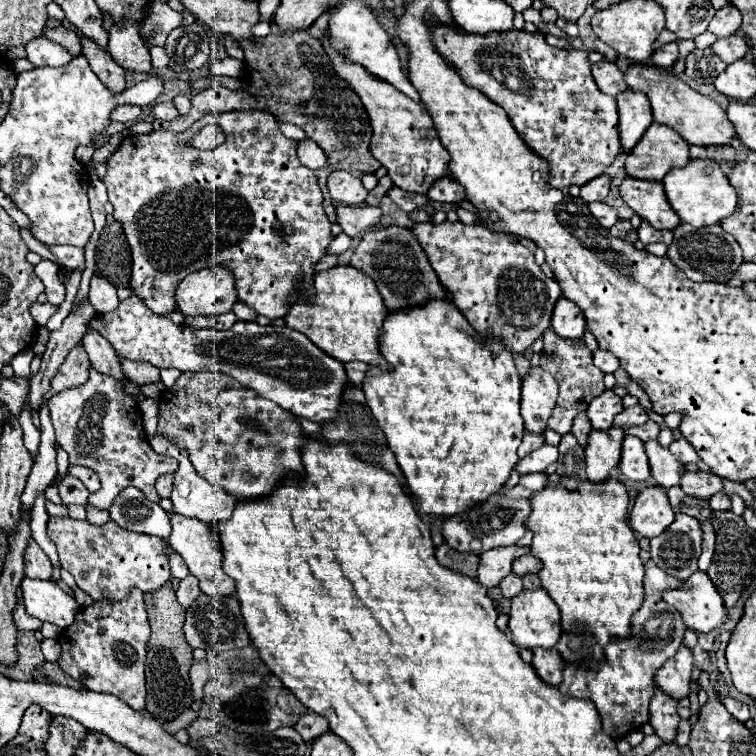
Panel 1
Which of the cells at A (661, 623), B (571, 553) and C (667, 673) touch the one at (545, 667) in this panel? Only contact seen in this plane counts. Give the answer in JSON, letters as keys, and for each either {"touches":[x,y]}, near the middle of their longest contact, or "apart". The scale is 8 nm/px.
{"A":{"touches":[562,675]},"B":{"touches":[560,654]},"C":"apart"}

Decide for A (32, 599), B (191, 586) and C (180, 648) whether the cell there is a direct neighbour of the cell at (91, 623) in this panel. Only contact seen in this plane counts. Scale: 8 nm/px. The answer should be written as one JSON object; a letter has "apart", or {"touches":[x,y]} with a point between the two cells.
{"A":{"touches":[72,622]},"B":"apart","C":{"touches":[146,651]}}

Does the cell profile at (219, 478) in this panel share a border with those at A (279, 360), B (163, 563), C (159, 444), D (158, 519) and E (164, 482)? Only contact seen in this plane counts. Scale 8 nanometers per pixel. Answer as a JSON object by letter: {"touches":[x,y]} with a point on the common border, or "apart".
{"A":{"touches":[247,386]},"B":"apart","C":{"touches":[203,477]},"D":"apart","E":"apart"}

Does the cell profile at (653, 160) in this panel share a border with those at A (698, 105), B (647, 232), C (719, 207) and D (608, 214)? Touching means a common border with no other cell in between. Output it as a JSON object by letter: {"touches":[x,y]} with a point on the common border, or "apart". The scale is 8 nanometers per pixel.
{"A":{"touches":[673,130]},"B":"apart","C":{"touches":[675,166]},"D":"apart"}

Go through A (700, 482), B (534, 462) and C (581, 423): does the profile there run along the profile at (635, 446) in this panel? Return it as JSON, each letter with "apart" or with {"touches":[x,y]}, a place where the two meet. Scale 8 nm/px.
{"A":"apart","B":"apart","C":"apart"}

